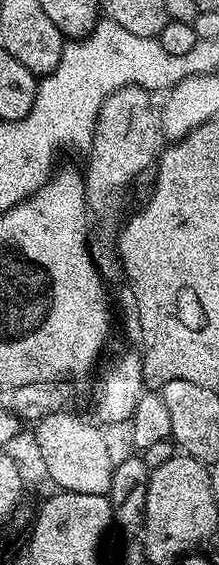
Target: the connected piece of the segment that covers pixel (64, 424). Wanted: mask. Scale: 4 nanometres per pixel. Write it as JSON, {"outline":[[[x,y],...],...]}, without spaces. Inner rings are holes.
{"outline":[[[65,409],[50,413],[50,417],[42,417],[35,424],[36,451],[44,462],[44,471],[57,483],[55,486],[59,490],[107,495],[114,466],[108,439],[91,418],[83,419],[82,416],[71,415],[70,412],[71,410]]]}

